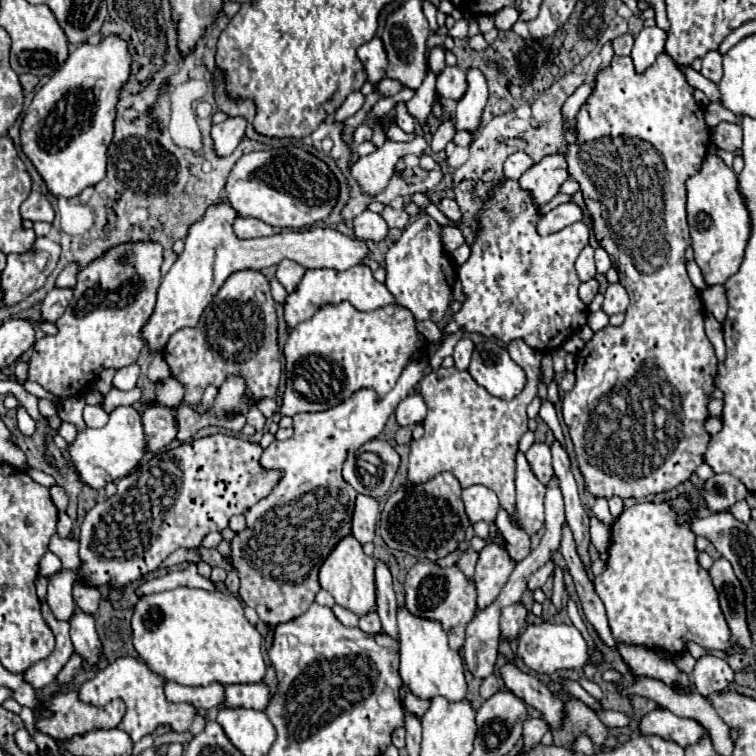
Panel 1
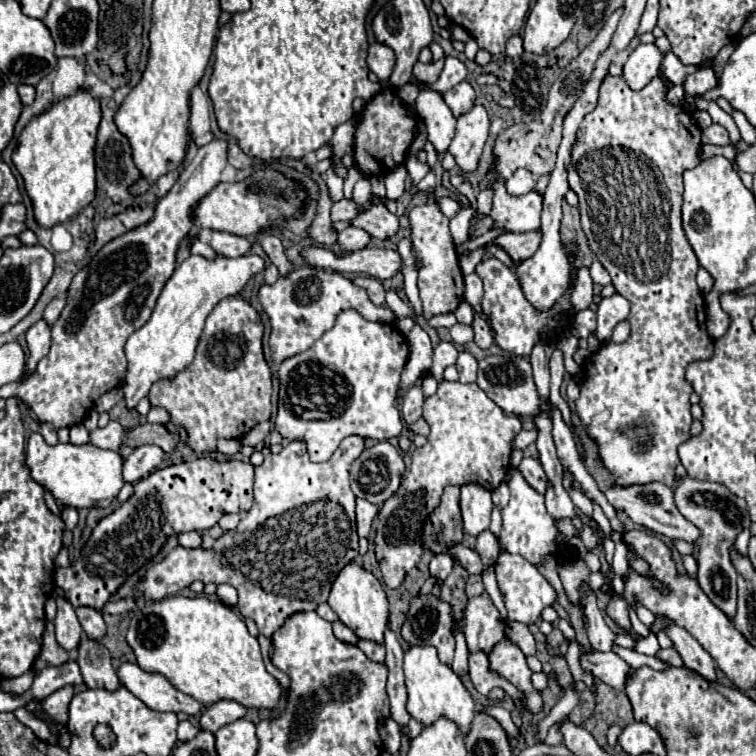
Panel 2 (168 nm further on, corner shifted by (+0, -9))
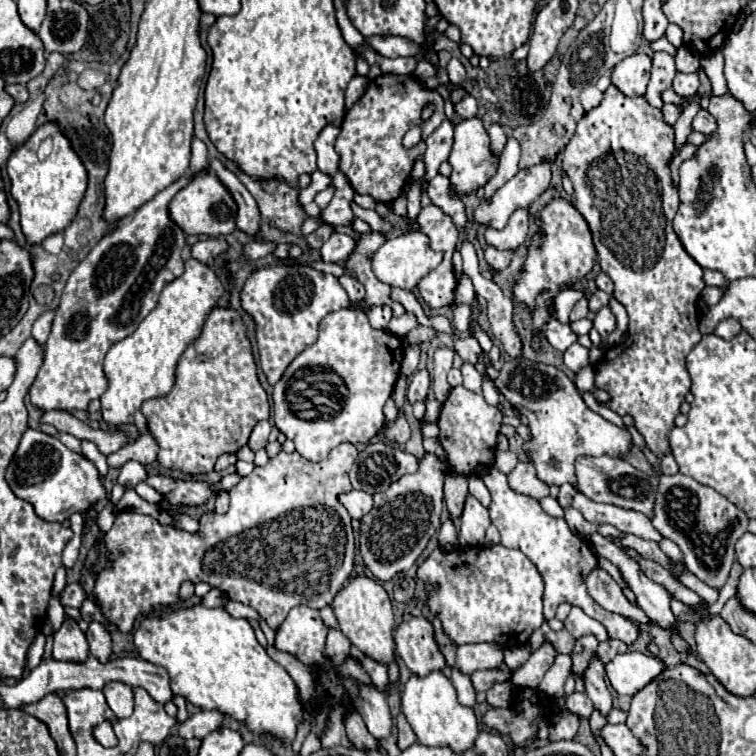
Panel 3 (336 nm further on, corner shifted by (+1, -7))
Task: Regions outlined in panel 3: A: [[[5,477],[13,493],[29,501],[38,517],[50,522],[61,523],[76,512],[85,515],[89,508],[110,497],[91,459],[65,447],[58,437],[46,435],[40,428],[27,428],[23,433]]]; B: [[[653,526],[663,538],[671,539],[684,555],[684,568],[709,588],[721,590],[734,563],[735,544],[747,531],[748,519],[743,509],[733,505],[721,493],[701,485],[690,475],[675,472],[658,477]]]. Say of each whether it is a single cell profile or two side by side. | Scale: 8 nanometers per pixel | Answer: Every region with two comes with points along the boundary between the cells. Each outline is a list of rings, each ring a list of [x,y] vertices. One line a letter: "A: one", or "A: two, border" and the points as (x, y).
A: one
B: one

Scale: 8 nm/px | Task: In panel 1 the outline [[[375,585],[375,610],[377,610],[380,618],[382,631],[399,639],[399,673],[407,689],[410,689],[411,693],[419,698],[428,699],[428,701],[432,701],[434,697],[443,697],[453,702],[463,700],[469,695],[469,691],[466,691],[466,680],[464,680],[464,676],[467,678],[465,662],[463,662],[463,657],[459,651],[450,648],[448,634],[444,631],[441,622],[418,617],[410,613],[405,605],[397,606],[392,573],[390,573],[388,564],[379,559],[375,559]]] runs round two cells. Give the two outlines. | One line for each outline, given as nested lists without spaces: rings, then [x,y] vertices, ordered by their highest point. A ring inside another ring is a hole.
[[[375,559],[376,608],[382,631],[398,638],[397,598],[395,597],[392,573],[386,562]]]
[[[402,605],[397,610],[397,625],[399,633],[399,673],[404,685],[407,686],[407,689],[410,689],[411,693],[419,698],[428,699],[428,701],[432,701],[434,697],[443,697],[453,702],[463,700],[464,697],[469,695],[469,691],[466,691],[466,680],[464,680],[464,676],[467,678],[465,662],[463,662],[463,657],[461,657],[459,651],[450,648],[448,634],[444,631],[441,622],[418,617],[410,613],[405,605]]]

